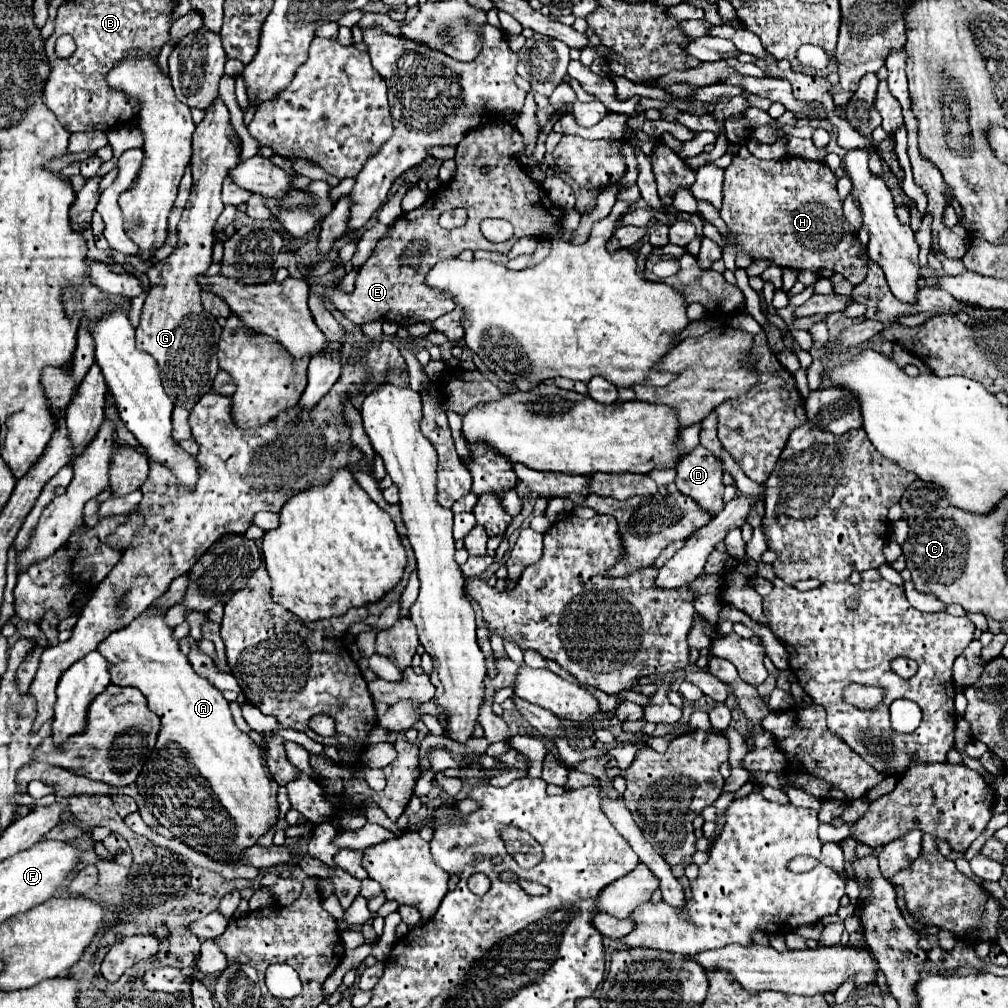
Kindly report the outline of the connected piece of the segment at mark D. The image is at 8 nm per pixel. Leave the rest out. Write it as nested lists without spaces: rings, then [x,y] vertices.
[[[702,445],[680,459],[674,483],[678,491],[698,501],[711,515],[723,509],[722,465]]]

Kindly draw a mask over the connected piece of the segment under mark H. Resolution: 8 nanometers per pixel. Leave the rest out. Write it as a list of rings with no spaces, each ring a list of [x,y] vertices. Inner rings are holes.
[[[734,157],[732,163],[724,169],[724,205],[720,209],[720,217],[726,221],[732,235],[754,261],[768,259],[778,267],[788,267],[794,271],[816,273],[820,269],[832,269],[852,285],[860,285],[868,275],[868,255],[858,235],[848,227],[836,183],[838,177],[824,161],[812,161],[804,157],[784,157],[782,161]]]

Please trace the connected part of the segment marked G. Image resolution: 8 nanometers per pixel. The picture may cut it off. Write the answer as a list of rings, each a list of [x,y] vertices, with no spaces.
[[[222,99],[214,101],[194,131],[190,161],[194,185],[178,223],[178,243],[170,257],[152,261],[154,265],[146,271],[152,287],[142,307],[140,325],[136,329],[136,345],[144,353],[152,355],[158,363],[162,385],[168,397],[174,401],[174,405],[184,405],[186,409],[192,409],[196,401],[212,389],[214,377],[218,373],[216,349],[222,327],[218,325],[216,317],[202,307],[202,289],[196,283],[196,277],[206,273],[212,265],[214,225],[224,211],[224,203],[220,199],[222,181],[240,161],[240,147],[228,137],[230,131],[232,125],[226,105]]]

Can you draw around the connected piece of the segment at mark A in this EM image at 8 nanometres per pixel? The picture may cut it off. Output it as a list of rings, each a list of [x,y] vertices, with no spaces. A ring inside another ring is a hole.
[[[154,605],[122,631],[110,633],[98,645],[98,651],[108,661],[112,683],[140,689],[148,701],[148,707],[162,721],[156,747],[136,779],[138,793],[146,799],[152,815],[162,827],[166,827],[190,849],[204,853],[218,863],[240,863],[240,855],[248,847],[256,845],[256,841],[276,825],[280,813],[276,801],[278,783],[268,771],[264,749],[236,727],[228,701],[222,697],[222,693],[210,681],[194,673],[186,655],[182,655],[178,649],[178,641],[172,637],[172,629],[164,623],[164,613]],[[214,809],[216,823],[204,823],[204,819],[210,817]]]

